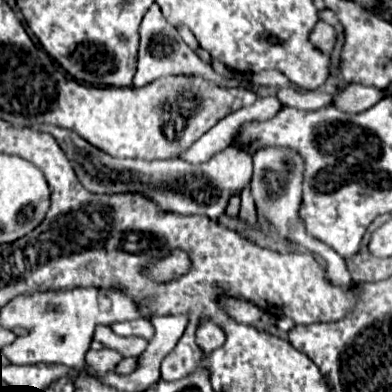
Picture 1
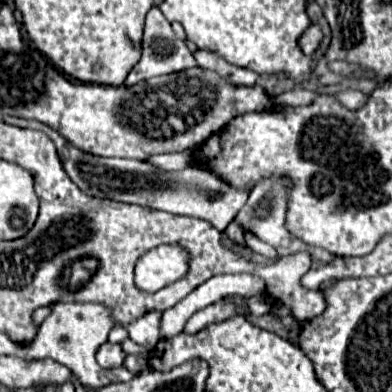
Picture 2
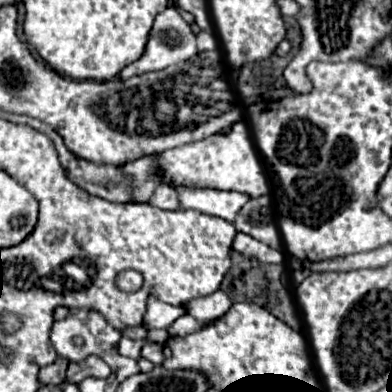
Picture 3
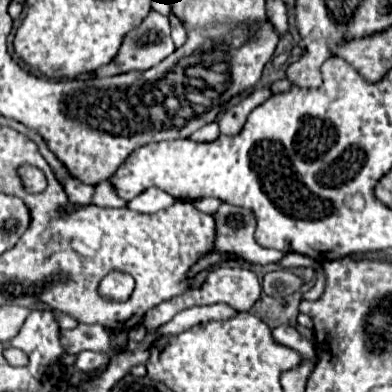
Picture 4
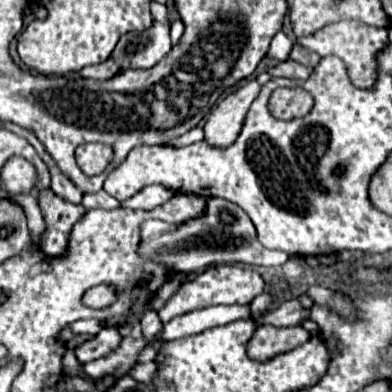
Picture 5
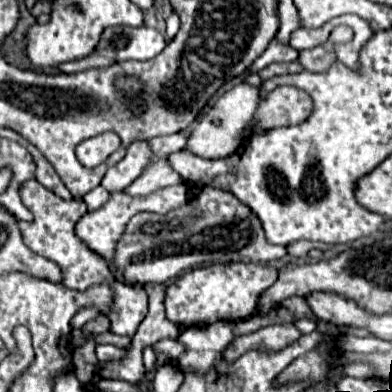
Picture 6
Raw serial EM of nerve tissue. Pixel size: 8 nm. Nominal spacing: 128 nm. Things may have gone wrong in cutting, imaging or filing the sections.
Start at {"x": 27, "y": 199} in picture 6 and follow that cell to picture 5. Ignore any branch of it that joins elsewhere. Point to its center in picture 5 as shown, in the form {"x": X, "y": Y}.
{"x": 60, "y": 217}

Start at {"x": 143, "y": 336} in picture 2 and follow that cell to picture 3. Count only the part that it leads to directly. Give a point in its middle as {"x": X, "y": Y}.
{"x": 160, "y": 316}

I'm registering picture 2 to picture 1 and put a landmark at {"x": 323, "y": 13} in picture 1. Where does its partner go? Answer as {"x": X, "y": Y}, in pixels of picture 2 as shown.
{"x": 324, "y": 12}

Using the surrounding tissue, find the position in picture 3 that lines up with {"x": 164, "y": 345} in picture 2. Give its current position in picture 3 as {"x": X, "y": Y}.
{"x": 178, "y": 342}

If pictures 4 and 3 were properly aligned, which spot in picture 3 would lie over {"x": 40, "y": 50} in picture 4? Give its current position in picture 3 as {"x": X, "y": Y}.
{"x": 45, "y": 49}

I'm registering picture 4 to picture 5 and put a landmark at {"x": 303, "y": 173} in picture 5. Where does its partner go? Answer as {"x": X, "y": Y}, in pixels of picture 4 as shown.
{"x": 307, "y": 177}

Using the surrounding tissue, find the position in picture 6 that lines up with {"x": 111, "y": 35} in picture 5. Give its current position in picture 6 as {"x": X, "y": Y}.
{"x": 107, "y": 33}

